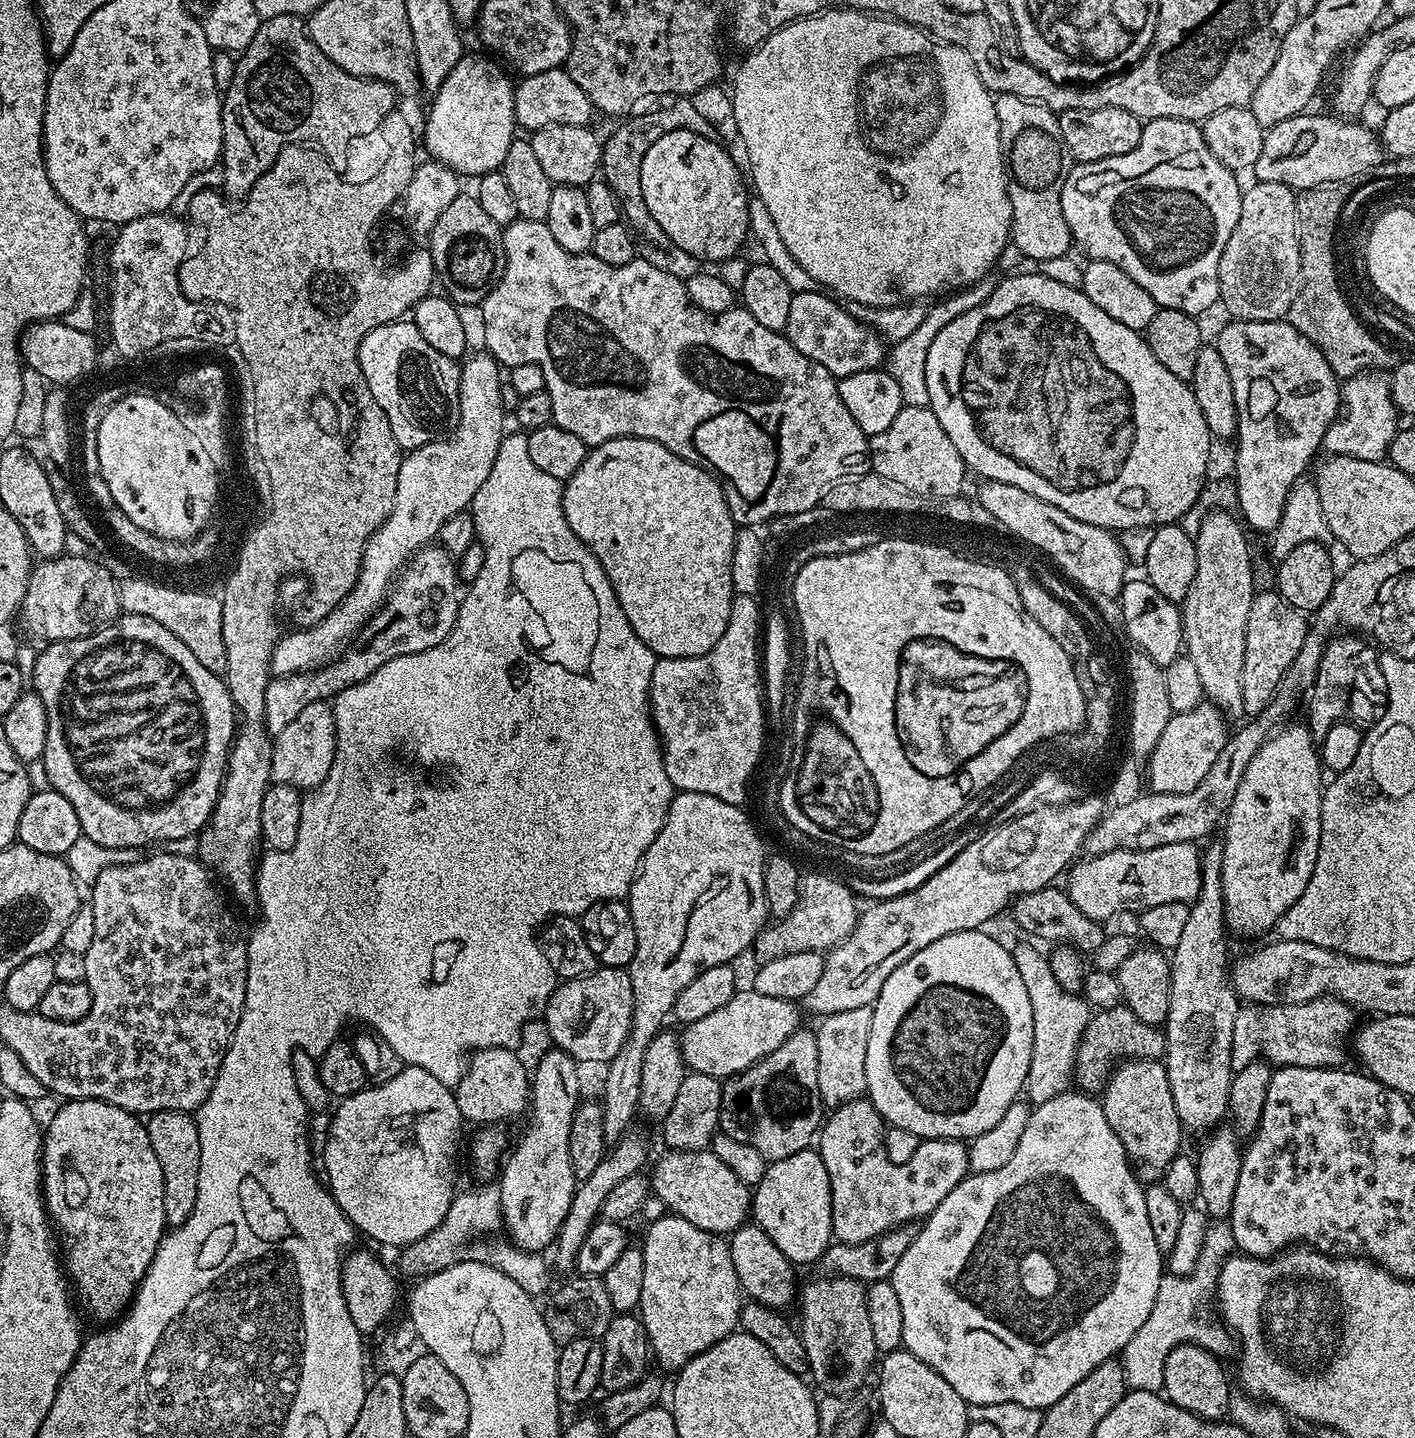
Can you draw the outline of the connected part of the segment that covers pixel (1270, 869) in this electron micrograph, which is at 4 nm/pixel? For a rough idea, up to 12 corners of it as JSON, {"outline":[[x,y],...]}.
{"outline":[[1307,723],[1273,732],[1222,824],[1224,923],[1271,933],[1322,831]]}

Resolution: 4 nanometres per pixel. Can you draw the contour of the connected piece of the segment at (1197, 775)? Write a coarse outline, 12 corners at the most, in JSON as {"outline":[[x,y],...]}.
{"outline":[[1211,702],[1172,715],[1147,762],[1153,792],[1186,794],[1224,743]]}

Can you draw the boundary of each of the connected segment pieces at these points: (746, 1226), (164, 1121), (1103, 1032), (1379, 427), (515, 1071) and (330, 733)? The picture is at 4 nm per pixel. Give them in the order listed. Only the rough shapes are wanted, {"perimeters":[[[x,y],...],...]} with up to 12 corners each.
{"perimeters":[[[756,1223],[728,1249],[745,1297],[787,1309],[797,1269]],[[191,1112],[147,1117],[173,1228],[198,1198],[202,1150]],[[1124,1003],[1091,1017],[1074,1076],[1105,1089],[1127,1060],[1157,1060],[1163,1031]],[[1387,375],[1345,379],[1323,451],[1383,461],[1398,431]],[[478,1048],[456,1083],[458,1110],[496,1126],[530,1104],[511,1048]],[[332,709],[298,710],[275,733],[271,779],[311,790],[330,774]]]}

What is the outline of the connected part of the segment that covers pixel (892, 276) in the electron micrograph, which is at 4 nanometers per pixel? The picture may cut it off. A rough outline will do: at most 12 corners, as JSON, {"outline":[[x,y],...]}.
{"outline":[[852,8],[730,91],[794,262],[868,308],[1012,234],[966,50]]}

